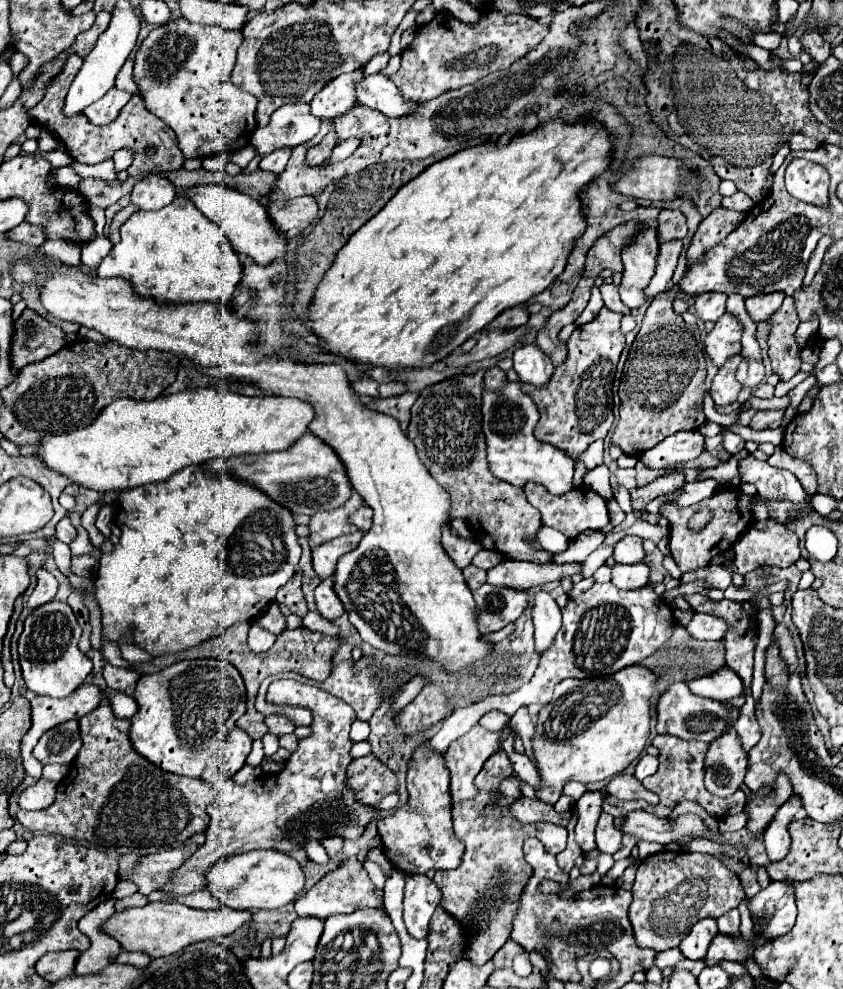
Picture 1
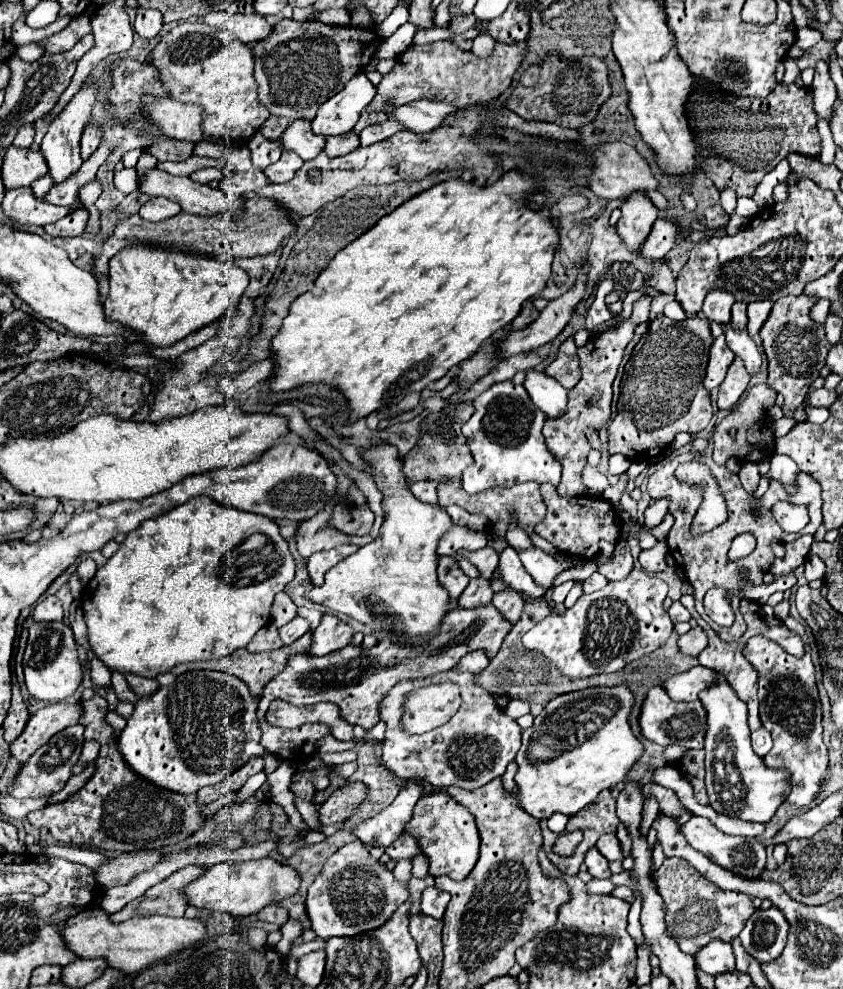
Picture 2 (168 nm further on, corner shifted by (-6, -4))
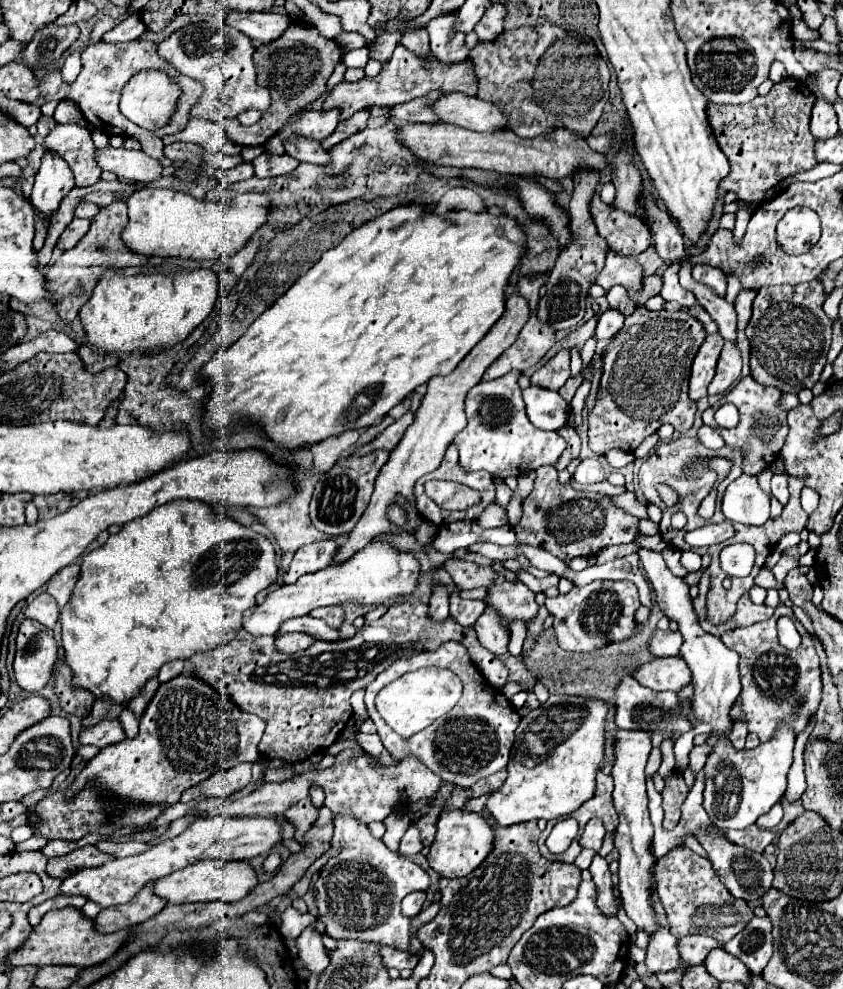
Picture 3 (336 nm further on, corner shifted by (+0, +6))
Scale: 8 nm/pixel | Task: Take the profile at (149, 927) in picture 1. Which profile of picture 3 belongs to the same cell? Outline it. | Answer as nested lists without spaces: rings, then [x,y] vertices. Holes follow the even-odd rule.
[[[68,906],[62,910],[48,912],[42,918],[42,922],[34,926],[24,946],[8,956],[8,962],[12,968],[24,966],[24,964],[34,964],[38,968],[46,964],[74,964],[80,968],[88,968],[88,966],[96,966],[104,962],[106,958],[114,956],[114,952],[124,944],[124,938],[128,938],[128,934],[132,934],[132,928],[124,928],[112,934],[102,934],[96,930],[96,924],[92,918],[86,918],[82,910]],[[50,960],[56,960],[56,962],[50,962]]]

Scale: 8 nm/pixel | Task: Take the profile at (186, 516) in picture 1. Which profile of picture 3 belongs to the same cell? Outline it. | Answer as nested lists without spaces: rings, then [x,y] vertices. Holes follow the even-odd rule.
[[[176,500],[176,502],[164,504],[164,506],[156,508],[156,510],[152,510],[144,518],[138,518],[138,520],[132,520],[132,522],[124,524],[120,528],[120,532],[112,534],[104,546],[100,546],[98,550],[92,550],[88,556],[84,556],[82,568],[80,568],[80,576],[78,576],[78,582],[74,586],[72,598],[60,610],[62,642],[64,642],[64,650],[66,650],[66,664],[74,672],[74,686],[86,688],[86,690],[90,690],[96,696],[106,694],[108,698],[112,698],[114,702],[120,702],[120,704],[128,702],[132,696],[136,696],[140,692],[140,688],[144,686],[144,682],[148,678],[158,674],[162,664],[166,664],[170,660],[176,660],[176,658],[186,660],[186,658],[190,658],[190,656],[194,656],[198,652],[214,650],[216,646],[226,644],[232,638],[236,638],[236,632],[242,628],[242,614],[244,614],[244,610],[250,610],[252,606],[256,606],[258,592],[262,592],[264,588],[274,584],[276,576],[278,576],[278,566],[276,566],[276,552],[274,552],[272,542],[266,536],[256,534],[250,526],[244,526],[244,524],[232,520],[232,518],[220,516],[210,504]]]

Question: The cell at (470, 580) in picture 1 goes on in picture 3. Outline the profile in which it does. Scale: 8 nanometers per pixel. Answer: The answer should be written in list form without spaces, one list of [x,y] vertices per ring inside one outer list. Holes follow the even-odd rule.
[[[456,586],[450,596],[450,616],[462,626],[474,626],[476,618],[484,612],[486,604],[482,600],[464,600],[460,592],[462,590]]]

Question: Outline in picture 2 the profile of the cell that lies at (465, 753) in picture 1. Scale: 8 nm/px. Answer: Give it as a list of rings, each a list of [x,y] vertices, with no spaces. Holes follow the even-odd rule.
[[[454,668],[446,672],[438,672],[430,676],[430,684],[454,680],[462,688],[462,708],[442,728],[426,732],[422,736],[406,736],[402,728],[398,728],[398,712],[402,712],[402,696],[406,692],[426,686],[422,678],[418,680],[402,680],[398,682],[380,702],[380,720],[386,722],[384,736],[384,764],[400,778],[422,778],[436,788],[462,786],[466,790],[474,790],[476,786],[484,786],[494,778],[502,776],[506,766],[514,760],[520,748],[520,726],[516,720],[504,714],[500,706],[496,706],[494,696],[476,684],[476,676],[470,672],[458,672]]]

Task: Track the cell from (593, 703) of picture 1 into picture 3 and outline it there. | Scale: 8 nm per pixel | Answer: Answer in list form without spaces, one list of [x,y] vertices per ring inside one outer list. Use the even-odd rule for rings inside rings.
[[[552,694],[540,708],[520,720],[508,762],[508,778],[486,804],[500,826],[566,816],[594,796],[594,780],[604,764],[608,710],[610,704],[596,698]]]

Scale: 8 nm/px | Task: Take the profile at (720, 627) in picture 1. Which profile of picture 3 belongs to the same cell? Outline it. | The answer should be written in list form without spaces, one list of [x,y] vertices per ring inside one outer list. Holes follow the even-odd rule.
[[[656,630],[650,640],[650,652],[660,658],[662,656],[678,656],[682,642],[684,642],[684,638],[680,638],[680,630],[676,630],[676,632]]]

